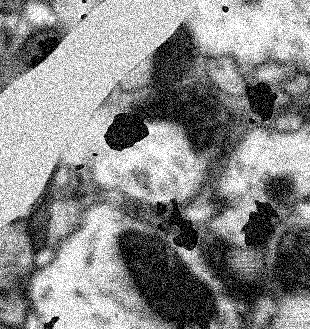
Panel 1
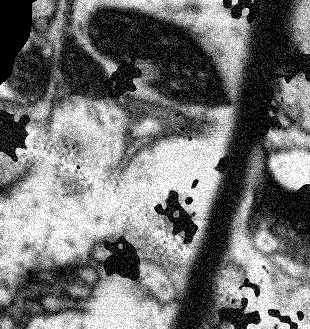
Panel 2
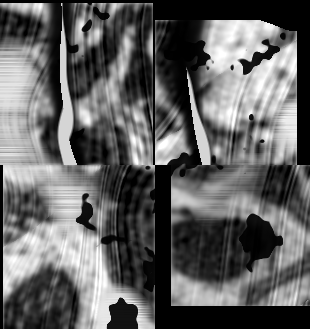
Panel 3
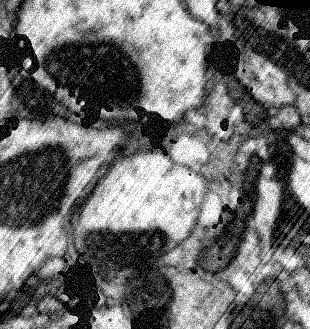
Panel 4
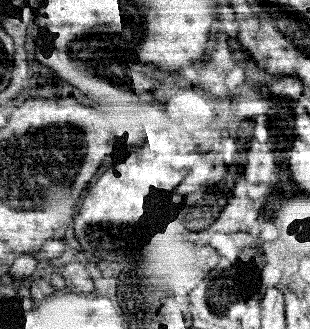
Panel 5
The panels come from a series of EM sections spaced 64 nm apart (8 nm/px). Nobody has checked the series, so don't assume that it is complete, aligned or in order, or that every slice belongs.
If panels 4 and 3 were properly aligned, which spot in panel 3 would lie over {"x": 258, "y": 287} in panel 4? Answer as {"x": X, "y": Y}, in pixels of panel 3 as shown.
{"x": 101, "y": 126}

